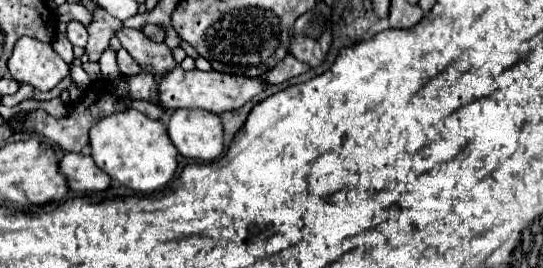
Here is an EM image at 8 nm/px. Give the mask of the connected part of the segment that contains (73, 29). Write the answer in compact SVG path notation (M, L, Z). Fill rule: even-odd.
M68 22L68 32L66 32L68 40L74 44L74 46L86 46L86 28L80 24L80 22Z

